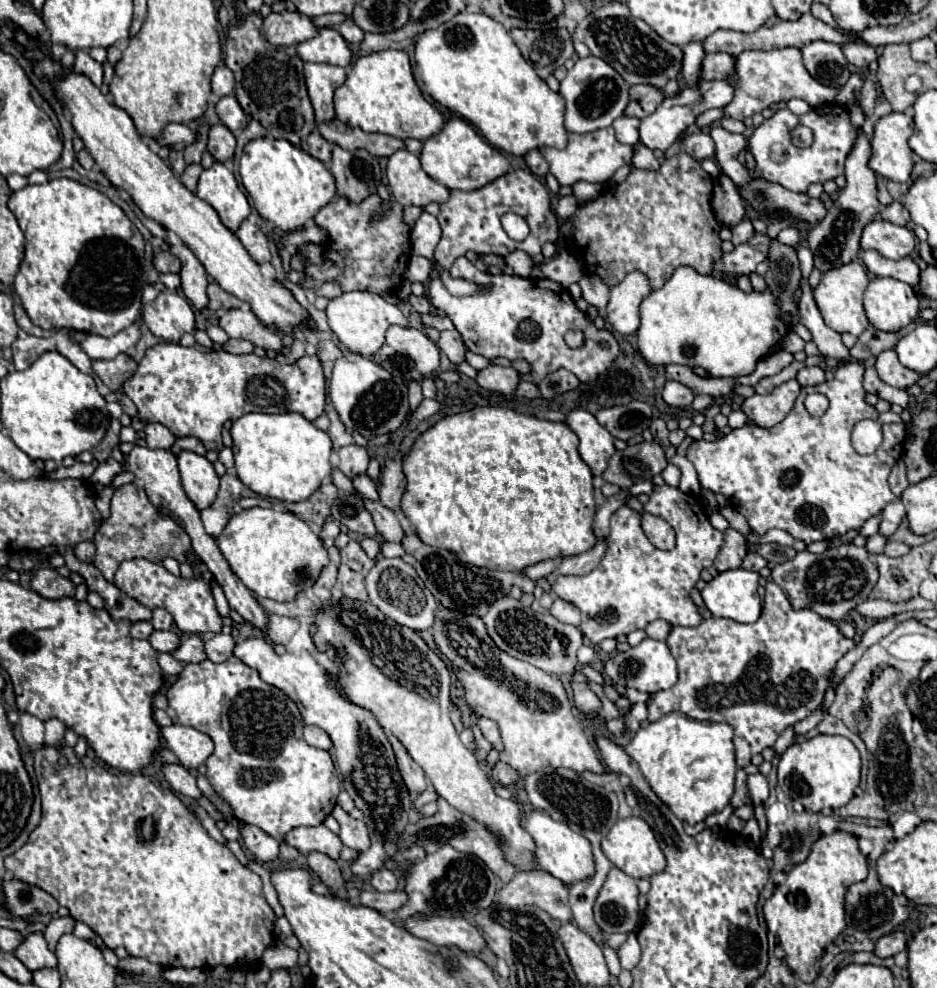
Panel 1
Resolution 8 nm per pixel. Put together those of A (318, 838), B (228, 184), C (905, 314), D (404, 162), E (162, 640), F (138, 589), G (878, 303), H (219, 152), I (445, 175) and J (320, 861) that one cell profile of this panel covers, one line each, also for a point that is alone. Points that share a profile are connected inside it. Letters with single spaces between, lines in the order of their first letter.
A
B
C G
D
E
F
H
I
J

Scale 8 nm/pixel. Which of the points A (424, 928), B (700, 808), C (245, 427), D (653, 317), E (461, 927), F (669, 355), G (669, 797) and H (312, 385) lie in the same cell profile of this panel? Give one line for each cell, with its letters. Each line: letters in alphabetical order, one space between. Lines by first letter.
A E
B G
C
D F
H

